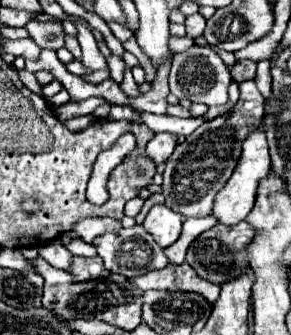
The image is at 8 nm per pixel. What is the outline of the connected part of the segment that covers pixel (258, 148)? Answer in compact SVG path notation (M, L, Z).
M254 131L250 133L250 137L244 141L244 149L240 155L240 161L230 177L230 181L226 183L226 187L222 189L222 193L218 193L216 201L214 201L214 209L212 215L218 217L218 221L222 225L234 225L242 219L248 217L248 213L252 211L254 203L256 203L256 191L258 185L264 177L268 177L270 173L270 153L268 153L268 143L266 143L266 135L262 131Z

